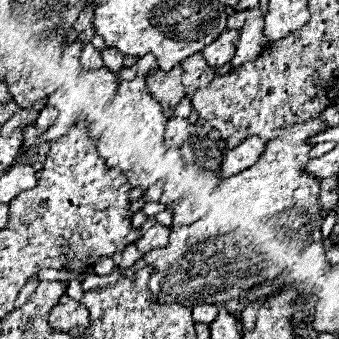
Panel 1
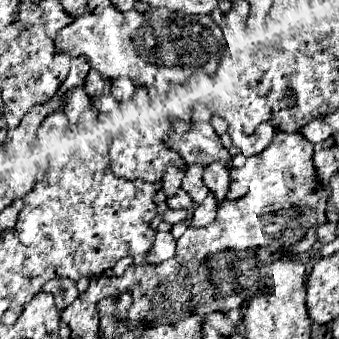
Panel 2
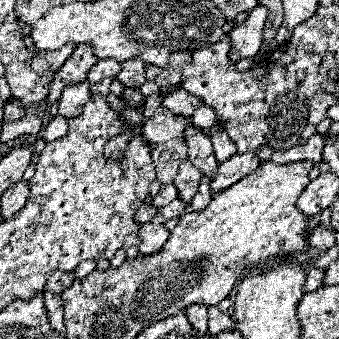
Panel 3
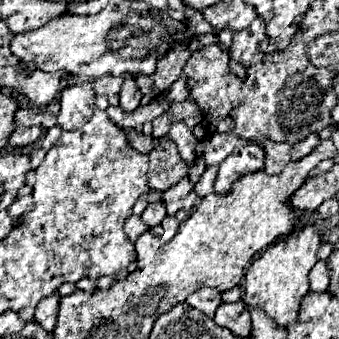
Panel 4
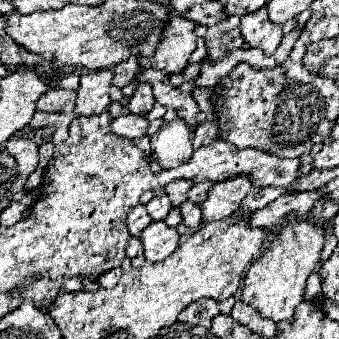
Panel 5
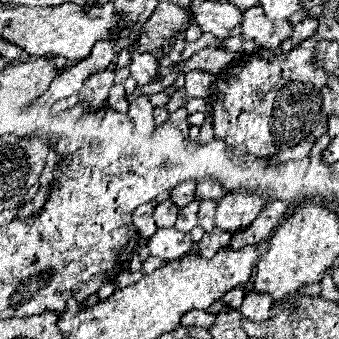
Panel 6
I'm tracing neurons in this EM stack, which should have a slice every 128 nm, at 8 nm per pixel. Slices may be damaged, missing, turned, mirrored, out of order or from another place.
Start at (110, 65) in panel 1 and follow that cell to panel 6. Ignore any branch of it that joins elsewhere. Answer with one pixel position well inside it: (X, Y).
(140, 109)

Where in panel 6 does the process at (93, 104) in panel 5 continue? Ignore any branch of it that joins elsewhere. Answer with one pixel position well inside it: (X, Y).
(95, 93)

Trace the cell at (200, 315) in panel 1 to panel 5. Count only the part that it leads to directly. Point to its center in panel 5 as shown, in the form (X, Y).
(312, 337)

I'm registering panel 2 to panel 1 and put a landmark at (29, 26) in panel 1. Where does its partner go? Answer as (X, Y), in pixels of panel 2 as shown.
(32, 48)

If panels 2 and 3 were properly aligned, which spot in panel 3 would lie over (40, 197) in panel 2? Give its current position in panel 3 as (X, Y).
(29, 186)

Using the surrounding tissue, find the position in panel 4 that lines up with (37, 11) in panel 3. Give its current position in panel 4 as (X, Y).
(31, 23)

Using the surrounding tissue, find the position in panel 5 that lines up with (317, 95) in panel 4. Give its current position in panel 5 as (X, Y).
(311, 107)

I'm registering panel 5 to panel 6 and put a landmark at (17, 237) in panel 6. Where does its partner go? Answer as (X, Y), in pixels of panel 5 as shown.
(10, 235)

